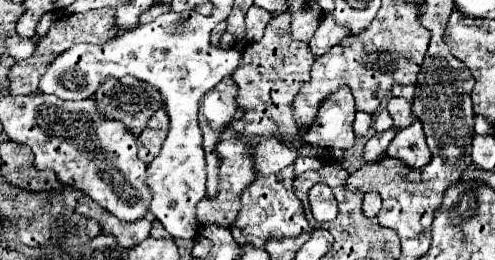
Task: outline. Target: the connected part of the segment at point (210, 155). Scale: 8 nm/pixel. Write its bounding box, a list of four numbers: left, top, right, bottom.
[199,78,241,194]

